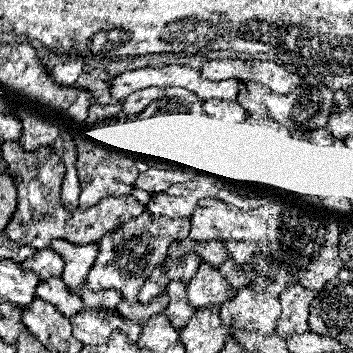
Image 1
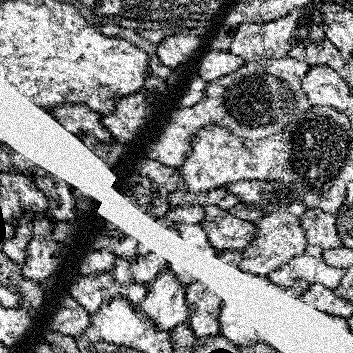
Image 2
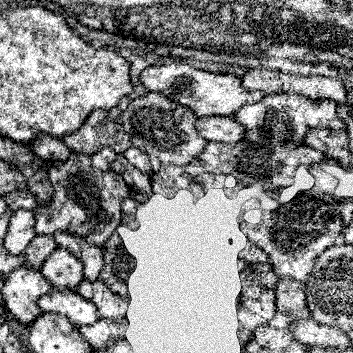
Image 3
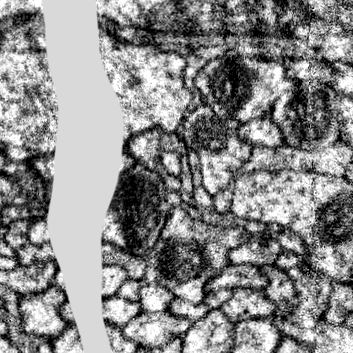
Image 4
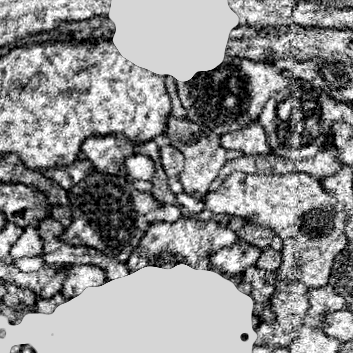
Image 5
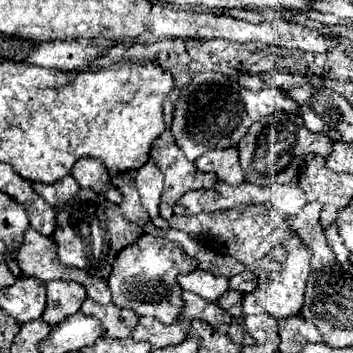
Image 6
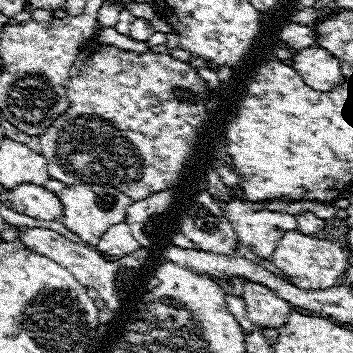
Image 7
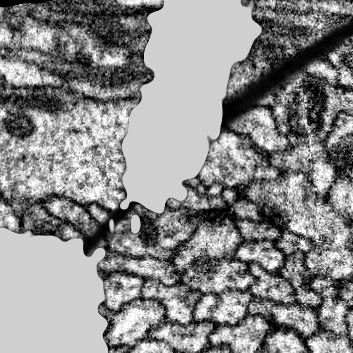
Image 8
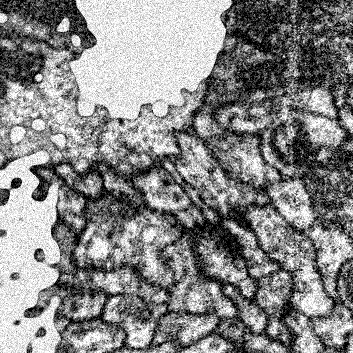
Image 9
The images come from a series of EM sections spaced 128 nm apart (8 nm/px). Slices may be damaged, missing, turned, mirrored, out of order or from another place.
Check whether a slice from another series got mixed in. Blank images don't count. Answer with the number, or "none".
7

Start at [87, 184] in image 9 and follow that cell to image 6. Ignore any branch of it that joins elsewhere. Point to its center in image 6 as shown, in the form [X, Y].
[55, 194]

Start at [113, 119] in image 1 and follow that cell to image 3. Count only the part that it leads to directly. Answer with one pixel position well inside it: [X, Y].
[101, 129]

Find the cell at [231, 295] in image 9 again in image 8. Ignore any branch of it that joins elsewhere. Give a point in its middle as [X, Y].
[270, 285]

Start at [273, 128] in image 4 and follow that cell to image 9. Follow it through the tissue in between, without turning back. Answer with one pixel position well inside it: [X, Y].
[239, 156]

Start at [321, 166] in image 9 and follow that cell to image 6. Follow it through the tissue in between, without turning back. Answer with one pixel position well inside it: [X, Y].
[334, 191]

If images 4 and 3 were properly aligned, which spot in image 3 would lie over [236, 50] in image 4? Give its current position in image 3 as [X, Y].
[201, 58]

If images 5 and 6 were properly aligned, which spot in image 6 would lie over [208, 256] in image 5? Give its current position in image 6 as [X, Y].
[180, 277]

